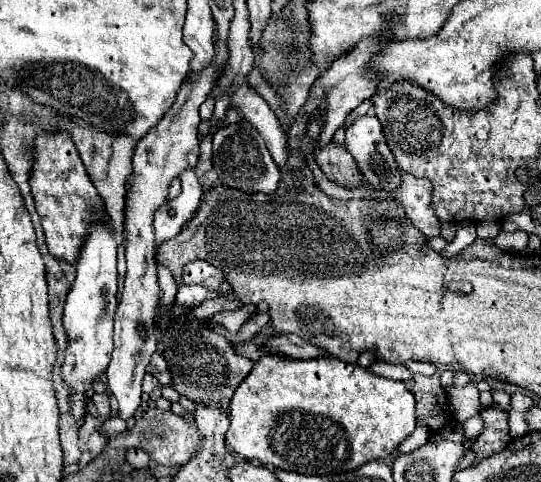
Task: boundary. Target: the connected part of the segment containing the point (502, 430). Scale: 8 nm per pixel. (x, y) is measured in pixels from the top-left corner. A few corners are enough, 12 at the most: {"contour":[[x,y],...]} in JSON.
{"contour":[[489,406],[471,444],[473,464],[511,442],[507,414]]}

